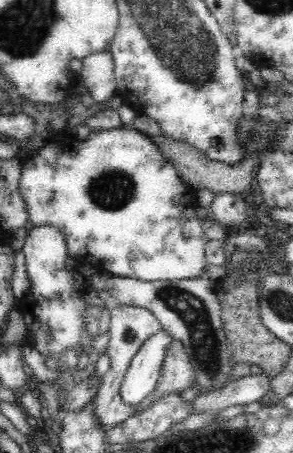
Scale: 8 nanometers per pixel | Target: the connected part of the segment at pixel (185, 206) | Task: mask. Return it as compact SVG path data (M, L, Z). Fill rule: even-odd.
M106 129L106 132L90 134L88 140L84 142L74 142L70 146L72 150L72 158L66 158L66 152L58 148L58 144L48 144L43 146L42 150L34 156L34 158L21 158L21 174L17 185L17 190L20 191L22 202L24 202L24 210L28 222L28 228L39 227L42 225L50 225L58 229L65 238L65 244L68 248L69 258L77 258L83 263L96 266L98 269L107 271L112 275L121 278L132 278L146 282L155 281L174 281L181 279L192 279L200 276L205 276L206 263L206 244L207 238L201 227L201 221L197 220L194 214L194 208L199 206L195 198L196 191L190 185L180 180L179 173L169 164L166 157L163 155L162 149L155 144L154 140L146 138L144 134L136 132L136 130L112 130Z

